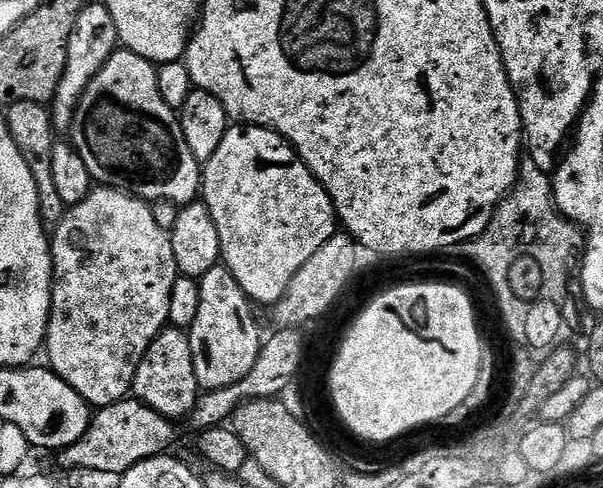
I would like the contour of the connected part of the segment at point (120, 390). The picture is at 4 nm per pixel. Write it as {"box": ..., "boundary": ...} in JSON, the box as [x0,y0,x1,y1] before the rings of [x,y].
{"box":[44,187,178,407],"boundary":[[[96,187],[93,188],[90,195],[86,195],[86,199],[82,199],[82,203],[71,206],[65,212],[62,223],[51,234],[50,244],[52,246],[54,284],[52,287],[52,314],[48,320],[48,336],[44,338],[44,349],[46,354],[48,353],[49,361],[47,364],[53,373],[57,373],[66,383],[70,383],[70,387],[74,387],[74,391],[78,391],[78,395],[82,395],[82,399],[86,399],[88,404],[93,407],[123,401],[132,393],[134,375],[138,371],[138,363],[142,363],[142,355],[146,355],[150,343],[154,343],[157,335],[169,324],[170,291],[174,291],[174,283],[178,276],[169,230],[158,227],[152,205],[149,202],[123,188]]]}

